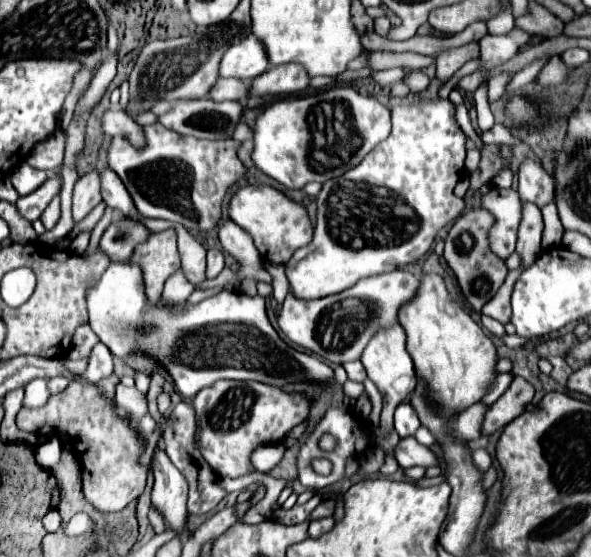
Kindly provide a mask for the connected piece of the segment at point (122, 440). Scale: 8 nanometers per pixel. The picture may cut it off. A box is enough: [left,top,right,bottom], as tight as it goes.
[16,375,146,511]

